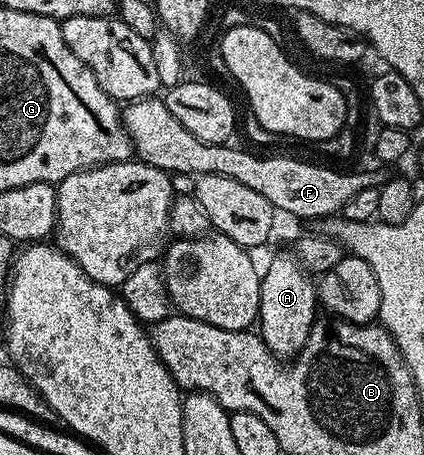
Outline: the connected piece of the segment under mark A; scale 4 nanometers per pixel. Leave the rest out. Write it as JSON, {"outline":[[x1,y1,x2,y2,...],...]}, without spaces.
{"outline":[[294,257,275,258,259,279,257,333,280,360,290,360,301,352,317,321,317,286,312,275]]}

